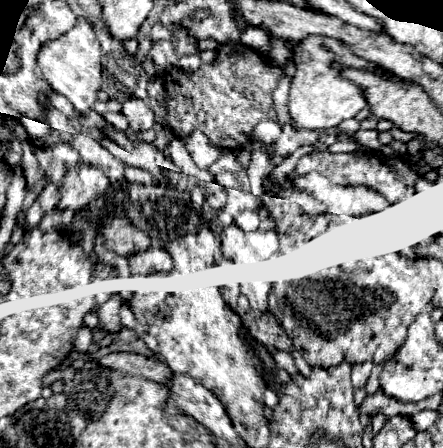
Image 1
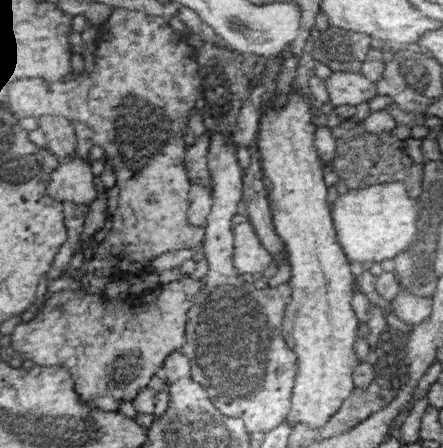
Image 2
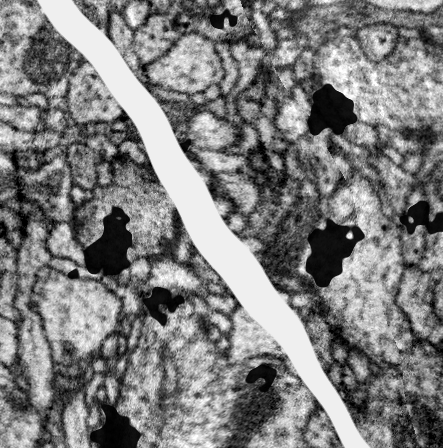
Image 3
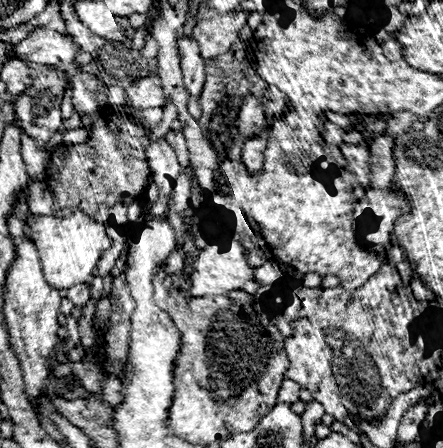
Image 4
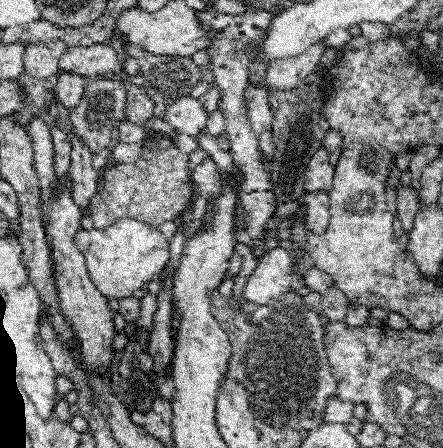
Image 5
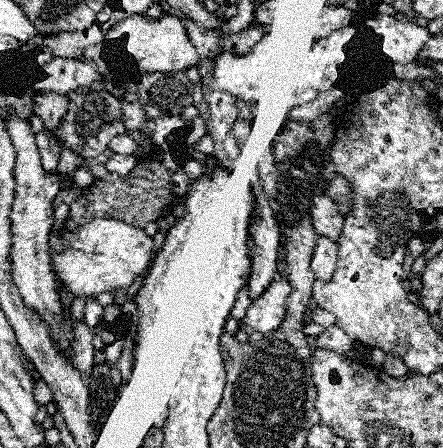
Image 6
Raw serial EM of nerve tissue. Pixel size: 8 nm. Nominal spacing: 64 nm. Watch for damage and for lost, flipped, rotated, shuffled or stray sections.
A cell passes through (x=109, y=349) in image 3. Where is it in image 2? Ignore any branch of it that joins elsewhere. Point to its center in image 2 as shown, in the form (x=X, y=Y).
(x=386, y=284)

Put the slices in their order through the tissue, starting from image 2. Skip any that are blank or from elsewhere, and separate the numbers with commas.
2, 6, 5, 4, 1, 3

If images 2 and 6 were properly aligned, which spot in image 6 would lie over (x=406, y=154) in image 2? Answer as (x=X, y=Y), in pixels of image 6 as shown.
(x=95, y=191)

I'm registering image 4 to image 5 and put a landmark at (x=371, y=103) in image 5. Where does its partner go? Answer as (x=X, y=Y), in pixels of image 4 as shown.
(x=304, y=66)

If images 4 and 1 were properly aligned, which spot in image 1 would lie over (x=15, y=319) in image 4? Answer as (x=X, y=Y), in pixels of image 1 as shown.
(x=413, y=90)

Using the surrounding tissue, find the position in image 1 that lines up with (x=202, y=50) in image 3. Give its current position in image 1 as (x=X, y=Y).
(x=54, y=76)

